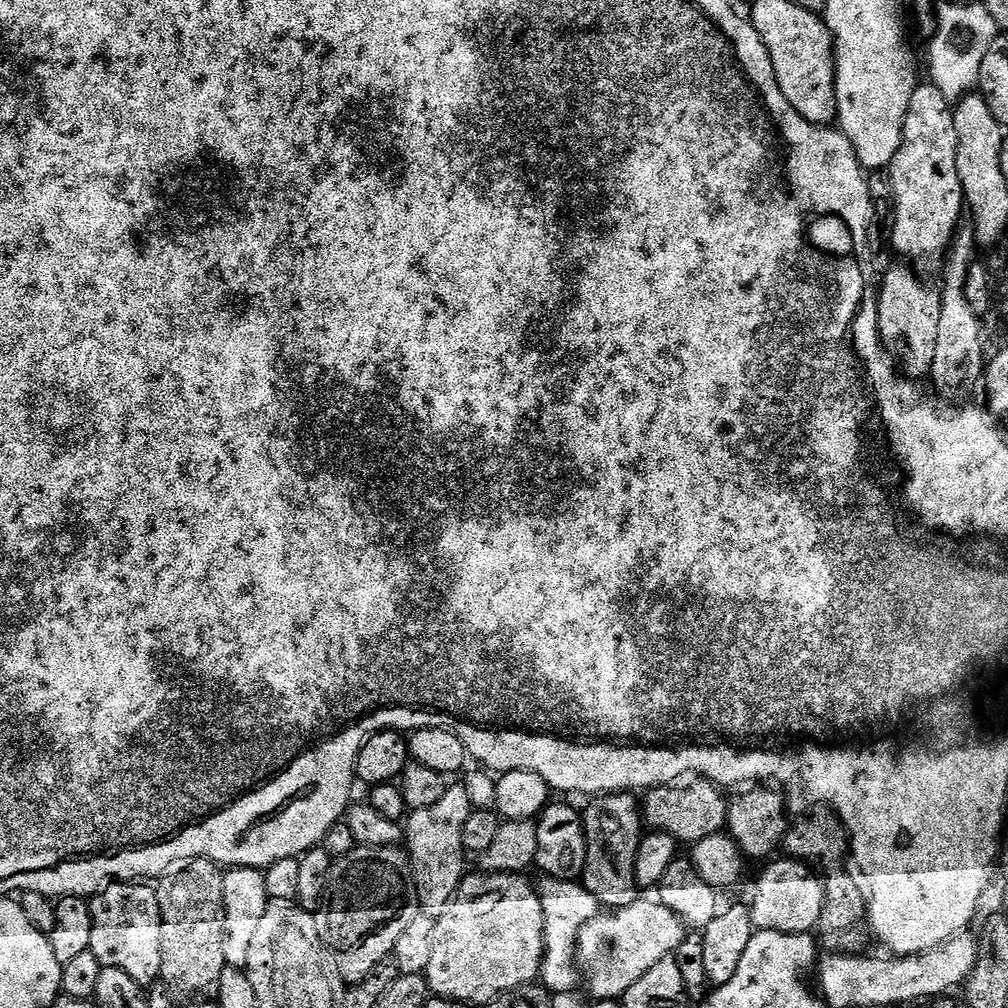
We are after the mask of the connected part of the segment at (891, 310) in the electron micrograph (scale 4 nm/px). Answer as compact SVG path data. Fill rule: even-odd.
M911 263L892 264L884 272L878 291L878 335L889 353L896 355L900 368L908 376L927 377L932 370L934 350L938 346L938 318L942 318L939 287L931 288Z

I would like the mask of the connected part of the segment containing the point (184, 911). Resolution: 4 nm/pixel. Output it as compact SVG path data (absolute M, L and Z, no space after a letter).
M190 860L179 870L165 875L162 883L164 885L158 888L162 918L162 968L168 968L168 973L162 977L163 983L178 996L211 997L222 978L220 967L226 965L226 954L222 951L224 872L221 865L213 860Z

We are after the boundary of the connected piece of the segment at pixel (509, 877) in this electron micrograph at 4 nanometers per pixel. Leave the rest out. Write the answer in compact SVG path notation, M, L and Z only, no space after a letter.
M514 872L475 875L465 875L452 903L435 917L436 929L430 948L430 962L422 975L428 981L428 990L433 997L454 1000L461 1005L488 1006L507 992L531 985L539 977L546 947L544 911L537 885L531 884L527 875Z

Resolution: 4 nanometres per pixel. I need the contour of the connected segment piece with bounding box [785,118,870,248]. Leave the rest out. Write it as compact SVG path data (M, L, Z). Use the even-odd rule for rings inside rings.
M806 118L798 120L796 128L785 128L785 131L789 139L793 140L793 158L788 167L788 176L793 180L793 184L796 184L795 190L792 191L793 196L808 204L808 207L820 208L820 212L840 212L840 216L844 216L844 220L848 220L848 224L856 228L856 244L860 244L860 248L869 248L868 226L864 221L868 216L868 199L870 199L868 178L865 169L860 167L854 146L850 146L844 133L835 127L811 124ZM852 168L860 168L856 171L856 180L852 180L852 176L840 176L840 172L852 172Z

